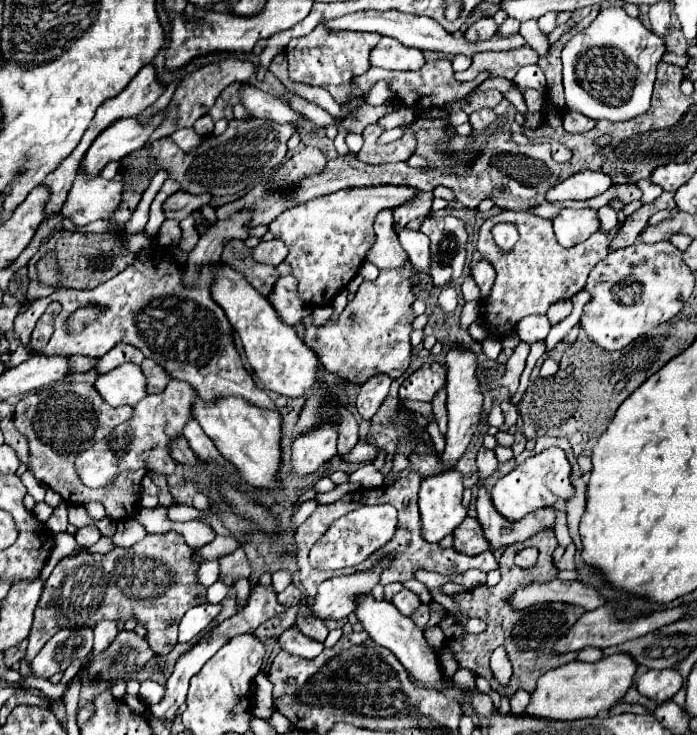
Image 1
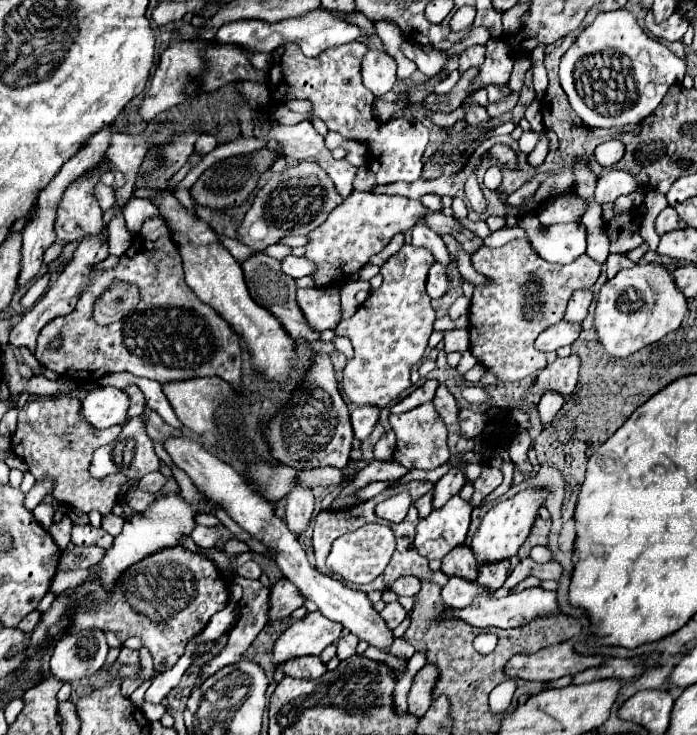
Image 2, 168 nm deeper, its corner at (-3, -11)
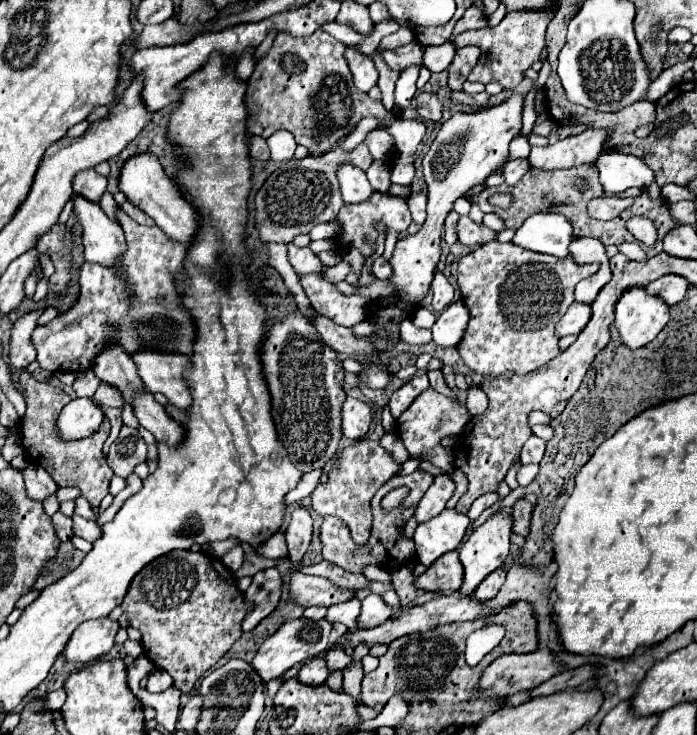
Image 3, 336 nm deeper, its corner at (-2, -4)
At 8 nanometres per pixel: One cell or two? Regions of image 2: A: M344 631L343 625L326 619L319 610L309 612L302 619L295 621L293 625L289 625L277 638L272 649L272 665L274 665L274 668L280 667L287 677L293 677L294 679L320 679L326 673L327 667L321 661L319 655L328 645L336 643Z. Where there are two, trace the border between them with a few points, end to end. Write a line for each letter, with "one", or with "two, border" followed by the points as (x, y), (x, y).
A: two, border (318, 656), (304, 655), (291, 658), (279, 666)

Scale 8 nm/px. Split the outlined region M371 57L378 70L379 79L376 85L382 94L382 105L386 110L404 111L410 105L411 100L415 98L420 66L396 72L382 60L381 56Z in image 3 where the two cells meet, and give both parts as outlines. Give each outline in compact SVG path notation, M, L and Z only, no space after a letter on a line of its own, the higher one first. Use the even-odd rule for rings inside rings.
M371 56L372 62L378 70L378 82L376 85L381 91L381 103L386 108L386 110L395 109L395 84L400 76L399 72L392 70L388 64L382 60L381 56Z
M417 65L399 72L400 76L395 84L395 112L404 111L410 105L411 100L415 98L419 69L420 66Z

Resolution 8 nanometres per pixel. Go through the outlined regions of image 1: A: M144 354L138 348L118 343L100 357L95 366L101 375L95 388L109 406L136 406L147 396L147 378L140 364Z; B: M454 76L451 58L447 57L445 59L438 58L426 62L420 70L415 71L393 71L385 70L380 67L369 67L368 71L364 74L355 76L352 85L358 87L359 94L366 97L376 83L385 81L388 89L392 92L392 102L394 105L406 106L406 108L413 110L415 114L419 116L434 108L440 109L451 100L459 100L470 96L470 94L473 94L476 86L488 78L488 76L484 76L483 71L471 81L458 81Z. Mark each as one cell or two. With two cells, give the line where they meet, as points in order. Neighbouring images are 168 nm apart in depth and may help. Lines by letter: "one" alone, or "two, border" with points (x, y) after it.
A: two, border (139, 365), (134, 362), (124, 362), (101, 375)
B: one

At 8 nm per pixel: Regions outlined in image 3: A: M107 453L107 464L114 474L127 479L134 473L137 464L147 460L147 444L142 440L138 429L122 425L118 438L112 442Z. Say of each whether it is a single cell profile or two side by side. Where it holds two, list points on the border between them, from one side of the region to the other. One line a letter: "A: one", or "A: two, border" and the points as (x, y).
A: one

